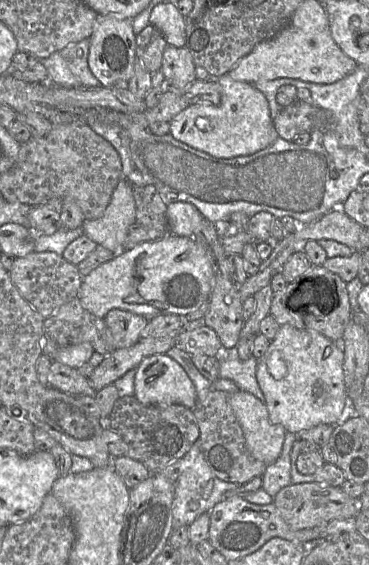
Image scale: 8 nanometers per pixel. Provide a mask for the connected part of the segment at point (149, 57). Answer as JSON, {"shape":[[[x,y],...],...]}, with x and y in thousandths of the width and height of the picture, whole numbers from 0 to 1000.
{"shape":[[[412,44],[396,46],[369,62],[369,104],[407,129],[436,120],[439,99],[455,81],[439,58]]]}

